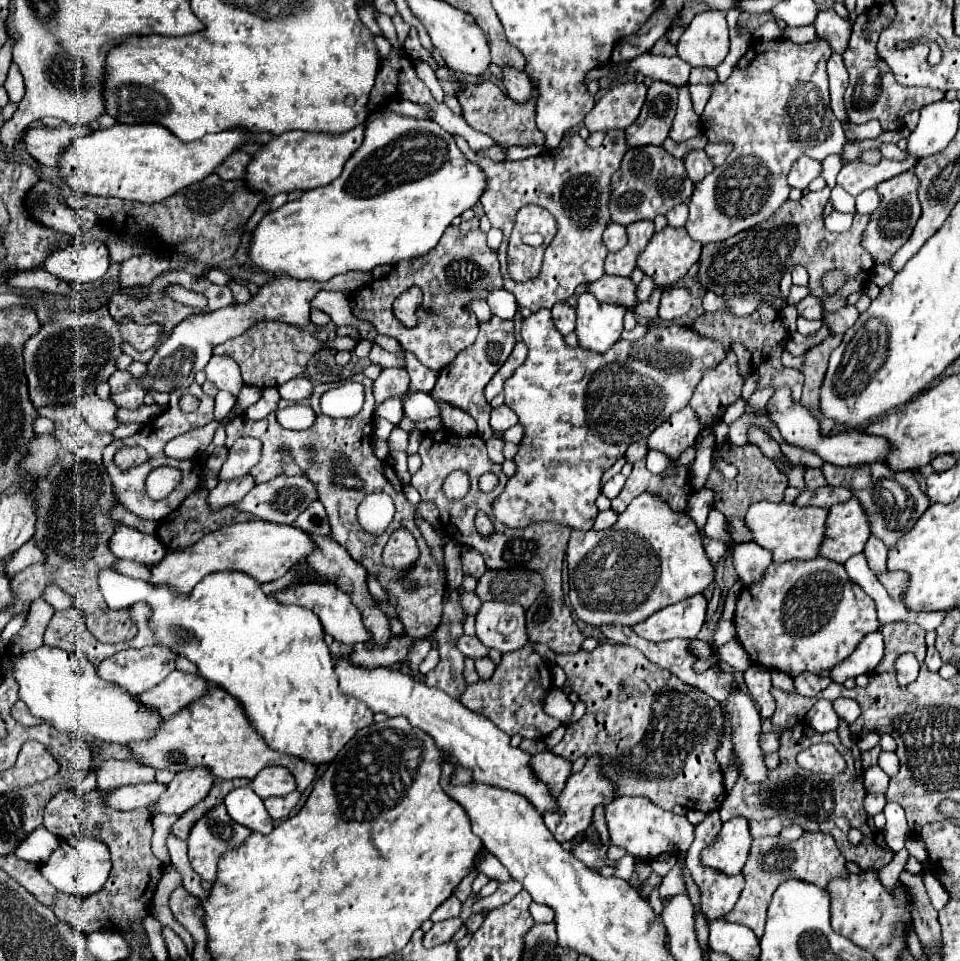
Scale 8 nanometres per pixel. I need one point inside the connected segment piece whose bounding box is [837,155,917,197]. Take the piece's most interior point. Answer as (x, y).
(854, 177)

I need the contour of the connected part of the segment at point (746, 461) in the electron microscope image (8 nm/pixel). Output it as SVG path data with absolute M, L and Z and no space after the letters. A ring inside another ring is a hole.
M727 441L723 447L723 457L739 469L737 477L733 481L725 481L719 475L719 471L713 469L709 475L707 487L711 487L715 491L713 507L719 509L731 521L733 541L745 543L745 541L751 541L751 529L745 523L747 507L751 507L751 503L757 503L757 501L783 501L783 491L787 489L787 477L775 467L775 463L757 445L751 445L751 443L737 447L731 441Z

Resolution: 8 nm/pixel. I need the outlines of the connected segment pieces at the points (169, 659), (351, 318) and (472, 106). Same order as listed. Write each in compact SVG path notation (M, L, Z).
M155 645L143 649L125 649L105 659L97 671L105 681L117 683L125 691L139 695L155 683L161 683L171 671L175 671L177 653Z
M321 289L311 299L311 307L325 311L337 327L356 327L361 339L366 339L370 335L370 341L374 341L378 336L375 328L369 322L360 320L351 313L349 299L345 293L333 293L333 291Z
M483 81L477 85L465 83L463 93L457 97L463 107L463 119L481 133L491 135L499 145L545 145L545 135L535 125L535 105L537 105L537 89L533 89L531 99L527 103L515 103L503 89L499 89L493 81Z

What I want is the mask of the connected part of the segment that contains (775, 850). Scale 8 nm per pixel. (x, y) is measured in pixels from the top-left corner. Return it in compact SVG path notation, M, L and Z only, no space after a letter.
M803 833L797 841L775 841L771 837L755 839L751 845L751 879L745 881L745 889L733 907L725 915L725 919L731 919L731 923L747 925L757 937L763 935L767 907L771 903L773 891L779 887L779 883L787 879L801 879L813 885L819 885L821 889L827 887L827 883L833 877L847 875L845 869L845 857L837 849L835 841L827 833Z

